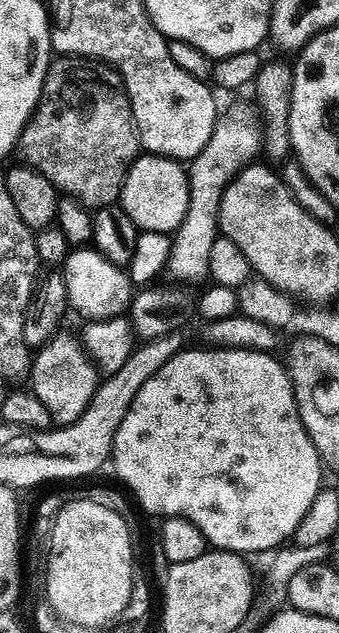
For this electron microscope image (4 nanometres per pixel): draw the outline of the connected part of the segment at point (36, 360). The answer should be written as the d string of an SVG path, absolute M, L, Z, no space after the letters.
M58 332L51 341L34 351L31 359L29 389L37 396L37 400L41 400L41 404L45 404L45 409L56 427L62 428L77 421L81 412L89 408L100 381L99 370L87 357L82 341L76 335L74 338L71 334Z

